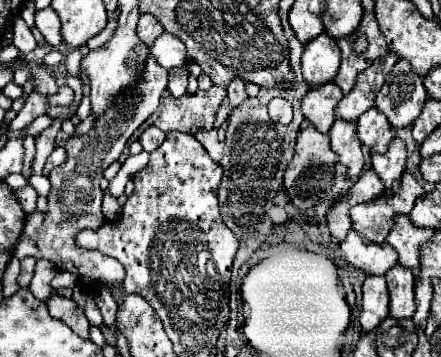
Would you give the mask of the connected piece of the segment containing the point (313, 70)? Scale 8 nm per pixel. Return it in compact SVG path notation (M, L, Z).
M322 33L314 41L306 43L302 53L304 81L316 89L330 83L340 67L340 49L332 37Z

